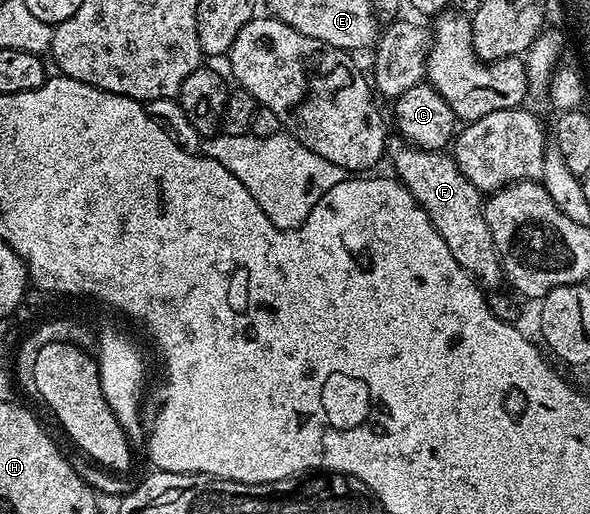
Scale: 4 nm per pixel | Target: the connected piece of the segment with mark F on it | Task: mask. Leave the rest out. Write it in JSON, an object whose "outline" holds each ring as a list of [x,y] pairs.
{"outline":[[[411,144],[396,154],[395,177],[412,193],[414,200],[428,214],[432,226],[446,240],[446,248],[450,248],[454,260],[462,264],[462,268],[470,277],[476,279],[481,287],[496,286],[505,281],[504,268],[494,244],[494,236],[490,236],[490,224],[486,224],[482,192],[458,168],[451,153],[438,150],[419,150]]]}

